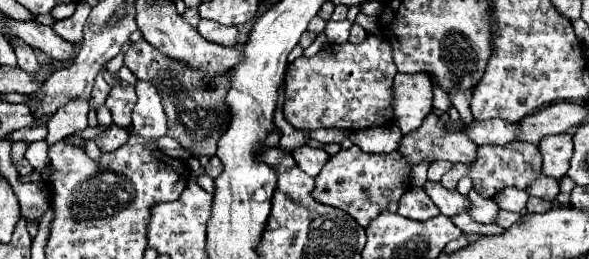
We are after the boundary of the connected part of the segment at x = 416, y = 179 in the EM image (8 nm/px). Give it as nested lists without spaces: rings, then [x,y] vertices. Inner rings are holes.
[[[423,161],[416,166],[411,167],[410,173],[410,183],[412,186],[423,188],[425,182],[427,181],[427,171],[430,162]]]

